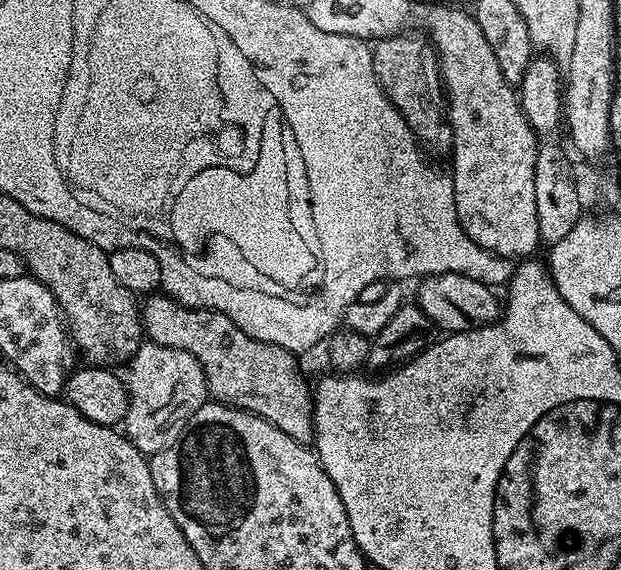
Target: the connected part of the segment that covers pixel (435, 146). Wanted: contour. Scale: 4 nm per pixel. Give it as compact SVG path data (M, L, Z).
M413 35L383 37L372 46L375 75L387 99L396 107L399 115L403 115L407 127L411 127L418 142L430 154L448 154L453 148L453 128L449 125L447 105L443 100L437 51L424 36L409 36Z

